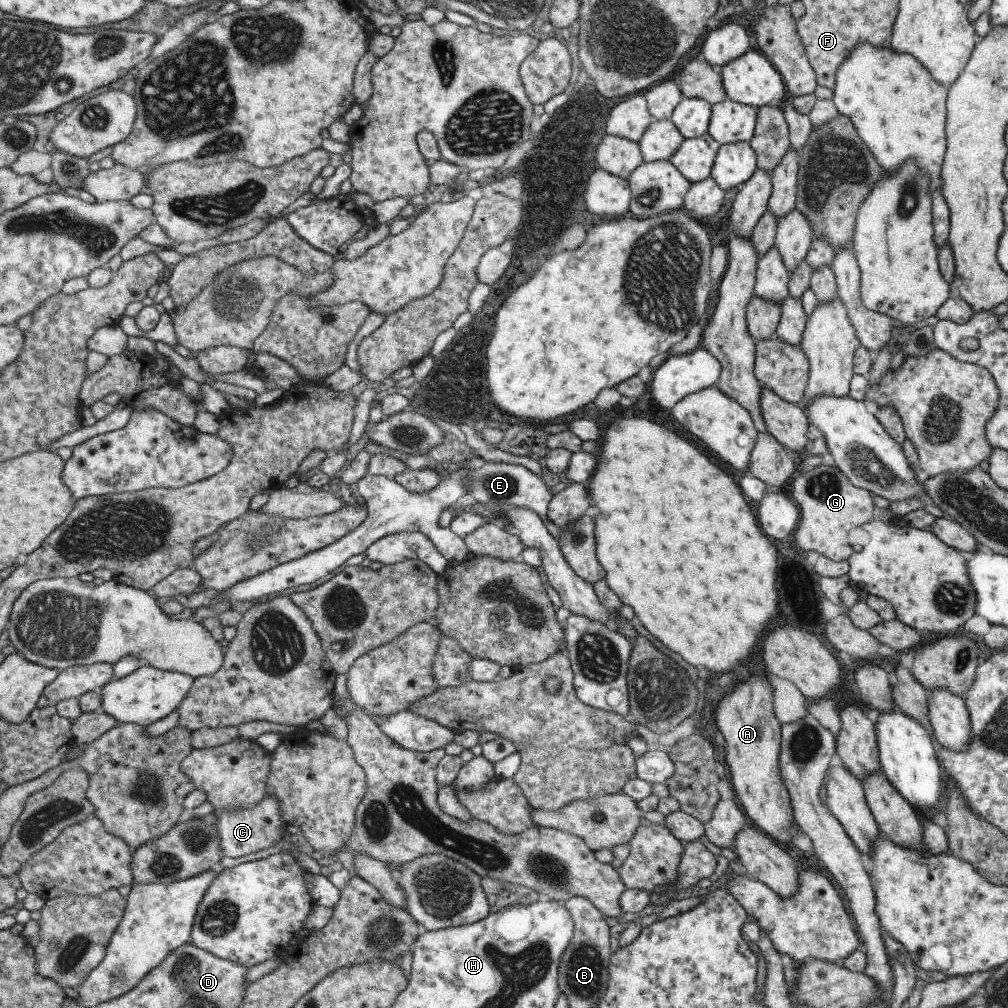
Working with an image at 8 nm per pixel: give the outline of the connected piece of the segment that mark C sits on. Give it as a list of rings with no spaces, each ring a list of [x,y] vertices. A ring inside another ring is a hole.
[[[268,795],[255,808],[244,811],[220,811],[218,830],[223,854],[231,858],[241,858],[245,854],[253,854],[263,848],[271,848],[282,839],[283,831],[287,830],[287,826],[287,822],[283,820],[278,799]]]

